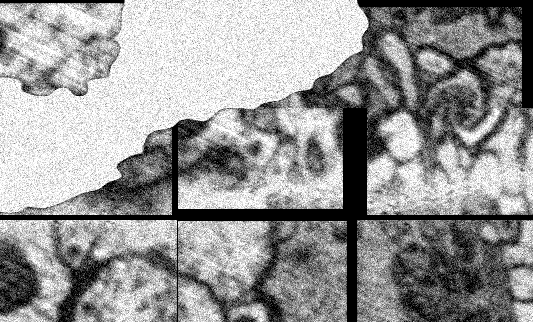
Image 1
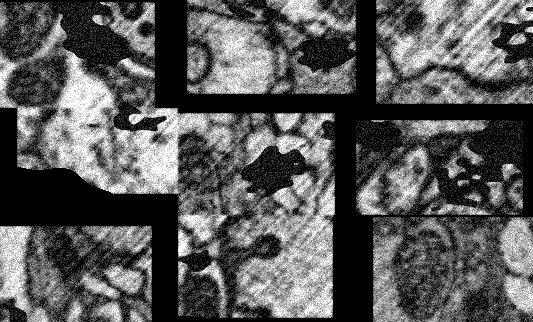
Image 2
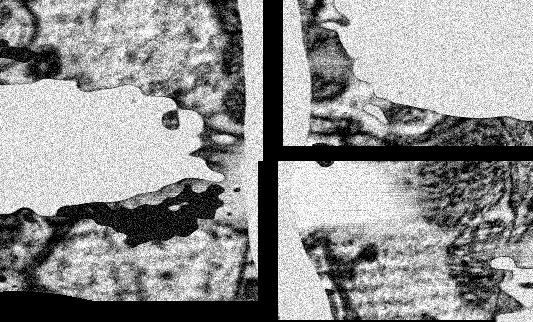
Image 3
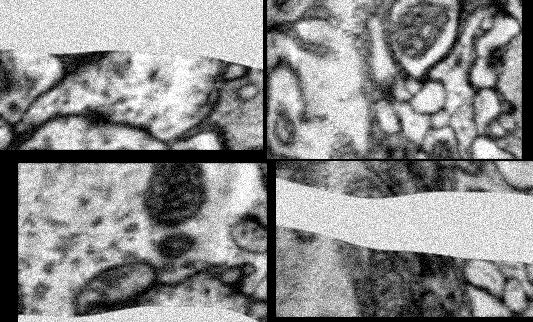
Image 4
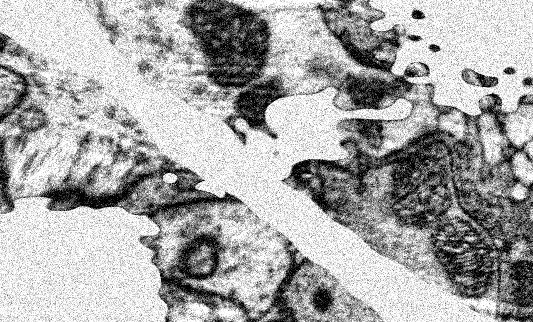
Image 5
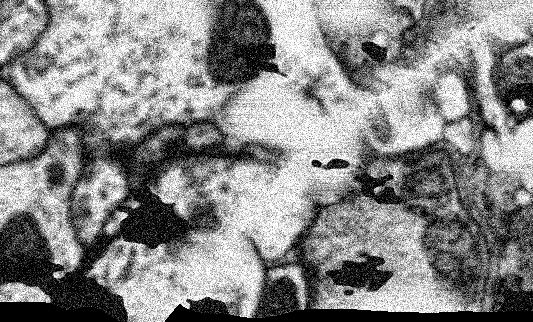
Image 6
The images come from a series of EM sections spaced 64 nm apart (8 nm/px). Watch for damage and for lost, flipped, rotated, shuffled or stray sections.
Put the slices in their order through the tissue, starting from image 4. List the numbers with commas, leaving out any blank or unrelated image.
4, 1, 6, 5, 2, 3

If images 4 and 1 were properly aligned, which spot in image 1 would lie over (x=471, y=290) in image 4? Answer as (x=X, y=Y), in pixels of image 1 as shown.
(x=519, y=312)

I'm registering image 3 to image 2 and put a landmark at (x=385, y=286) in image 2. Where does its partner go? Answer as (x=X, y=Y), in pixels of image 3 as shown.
(x=441, y=280)

